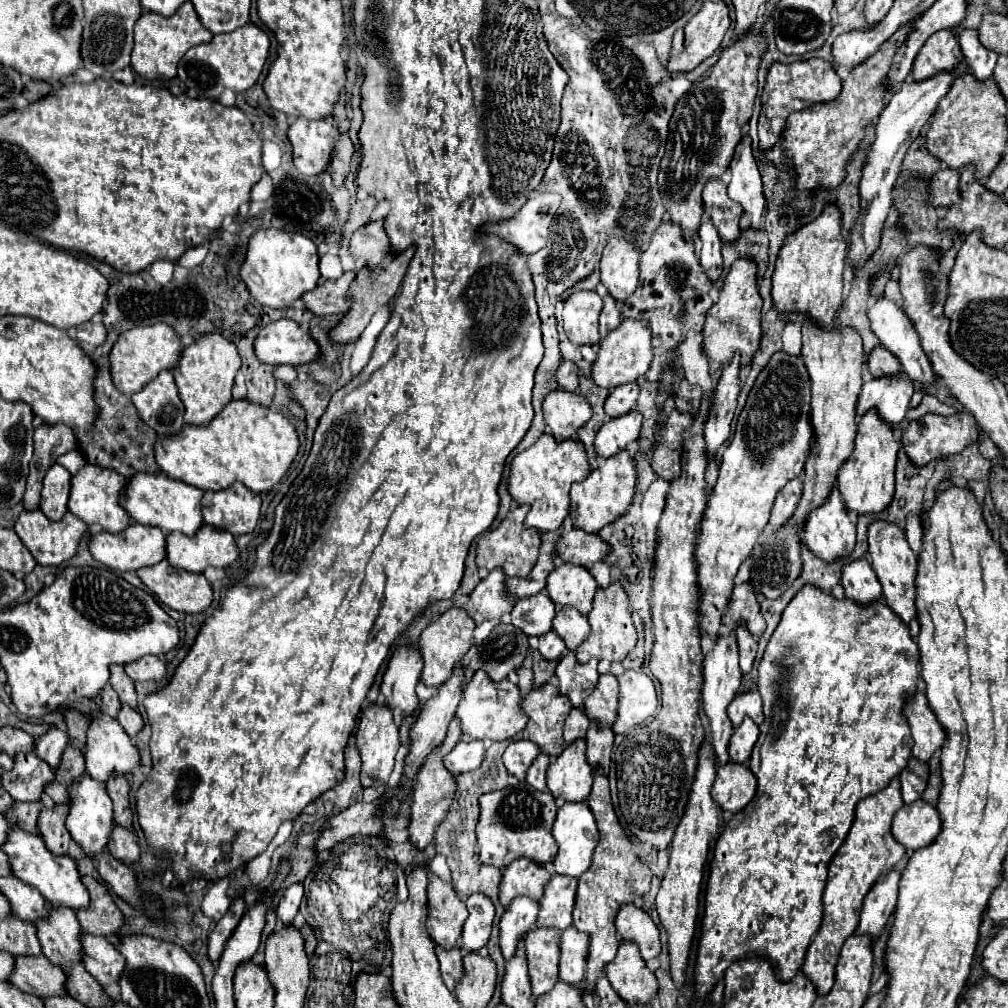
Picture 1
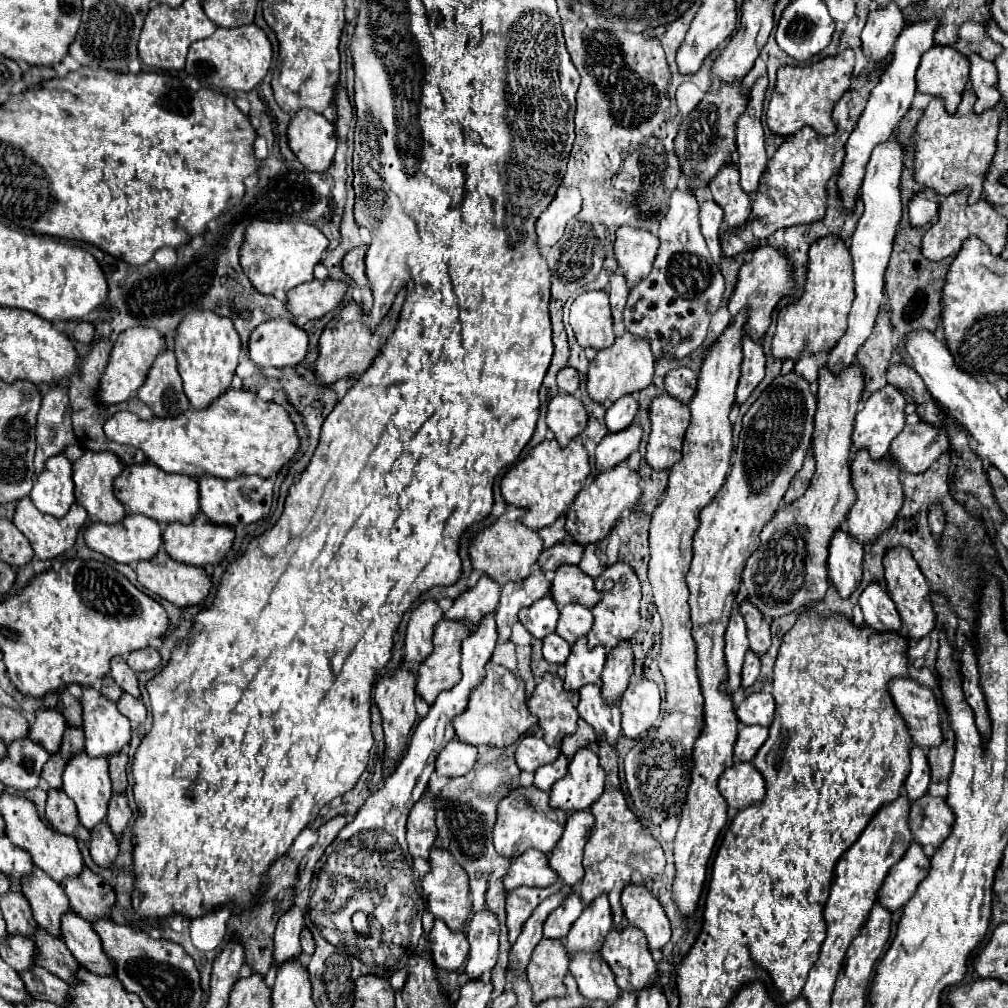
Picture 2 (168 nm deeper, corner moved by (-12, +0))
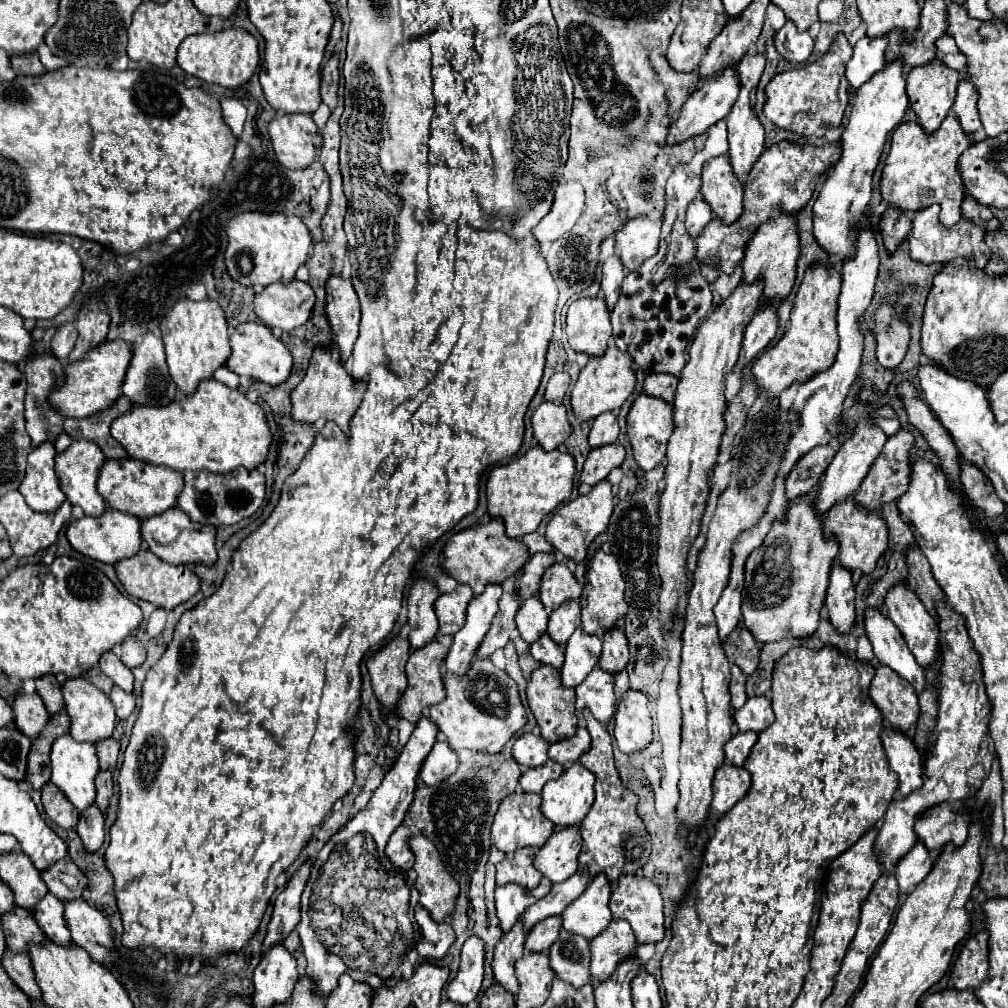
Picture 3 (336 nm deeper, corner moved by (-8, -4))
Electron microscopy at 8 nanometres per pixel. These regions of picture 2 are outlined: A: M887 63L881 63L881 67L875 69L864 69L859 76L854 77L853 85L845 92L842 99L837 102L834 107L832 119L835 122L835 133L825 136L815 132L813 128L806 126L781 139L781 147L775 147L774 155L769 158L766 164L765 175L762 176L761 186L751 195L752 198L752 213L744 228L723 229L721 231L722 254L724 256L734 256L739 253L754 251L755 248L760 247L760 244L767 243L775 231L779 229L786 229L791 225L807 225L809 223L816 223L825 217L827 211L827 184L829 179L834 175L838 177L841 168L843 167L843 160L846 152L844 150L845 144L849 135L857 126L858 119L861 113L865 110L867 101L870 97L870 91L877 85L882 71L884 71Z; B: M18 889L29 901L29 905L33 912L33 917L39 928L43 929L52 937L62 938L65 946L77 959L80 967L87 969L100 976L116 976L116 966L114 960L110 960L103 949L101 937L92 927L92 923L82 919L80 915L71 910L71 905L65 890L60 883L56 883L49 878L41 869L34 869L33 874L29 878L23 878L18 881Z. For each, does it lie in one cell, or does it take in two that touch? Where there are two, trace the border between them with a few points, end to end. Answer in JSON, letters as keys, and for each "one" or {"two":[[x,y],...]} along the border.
{"A":"one","B":{"two":[[70,909],[60,919],[62,937]]}}

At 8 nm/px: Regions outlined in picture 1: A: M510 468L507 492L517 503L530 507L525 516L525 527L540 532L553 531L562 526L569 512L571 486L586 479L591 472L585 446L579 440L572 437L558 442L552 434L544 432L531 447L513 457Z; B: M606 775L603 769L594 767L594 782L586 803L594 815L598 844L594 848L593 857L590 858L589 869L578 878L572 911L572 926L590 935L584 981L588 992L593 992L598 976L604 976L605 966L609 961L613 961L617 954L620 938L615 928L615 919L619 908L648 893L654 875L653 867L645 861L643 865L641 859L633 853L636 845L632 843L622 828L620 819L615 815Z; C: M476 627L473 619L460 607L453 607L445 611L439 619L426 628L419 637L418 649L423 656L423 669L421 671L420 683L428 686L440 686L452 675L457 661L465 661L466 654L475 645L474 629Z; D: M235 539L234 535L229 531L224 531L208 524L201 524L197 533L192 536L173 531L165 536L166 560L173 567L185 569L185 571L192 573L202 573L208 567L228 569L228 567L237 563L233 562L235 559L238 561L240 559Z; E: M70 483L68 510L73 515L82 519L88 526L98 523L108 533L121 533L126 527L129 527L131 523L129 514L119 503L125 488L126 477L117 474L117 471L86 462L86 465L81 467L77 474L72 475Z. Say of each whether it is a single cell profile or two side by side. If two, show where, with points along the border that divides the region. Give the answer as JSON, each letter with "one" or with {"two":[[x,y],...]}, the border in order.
{"A":"one","B":"one","C":"one","D":"one","E":"one"}

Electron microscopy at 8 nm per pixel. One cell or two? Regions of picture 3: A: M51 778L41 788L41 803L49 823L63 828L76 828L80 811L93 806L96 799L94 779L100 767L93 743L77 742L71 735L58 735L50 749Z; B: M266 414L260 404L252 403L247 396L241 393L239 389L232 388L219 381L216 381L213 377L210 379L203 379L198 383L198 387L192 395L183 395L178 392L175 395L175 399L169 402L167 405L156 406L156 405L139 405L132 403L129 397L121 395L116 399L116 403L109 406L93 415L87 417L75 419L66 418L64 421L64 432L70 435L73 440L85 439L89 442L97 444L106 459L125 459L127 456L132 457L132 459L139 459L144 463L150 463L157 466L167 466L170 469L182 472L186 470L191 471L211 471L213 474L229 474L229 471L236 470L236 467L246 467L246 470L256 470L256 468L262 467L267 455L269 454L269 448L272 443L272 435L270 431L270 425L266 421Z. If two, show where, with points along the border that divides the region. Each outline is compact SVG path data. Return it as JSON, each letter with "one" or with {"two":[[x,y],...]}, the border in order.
{"A":{"two":[[50,779],[64,795],[79,811]]},"B":{"two":[[132,403],[109,426],[110,434],[124,448],[128,455]]}}

